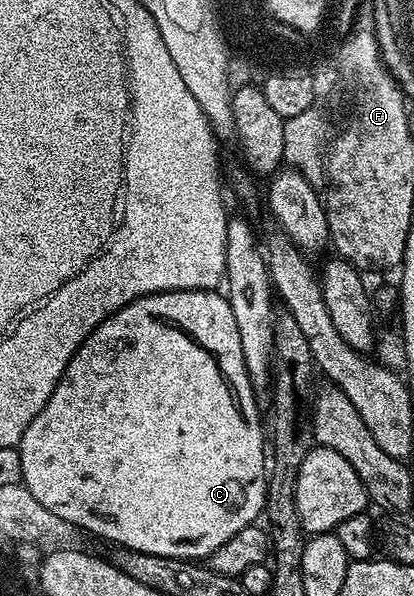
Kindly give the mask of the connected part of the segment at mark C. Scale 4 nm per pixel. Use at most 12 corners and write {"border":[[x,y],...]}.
{"border":[[228,297],[116,310],[21,481],[118,547],[205,560],[262,517]]}

